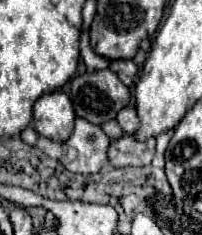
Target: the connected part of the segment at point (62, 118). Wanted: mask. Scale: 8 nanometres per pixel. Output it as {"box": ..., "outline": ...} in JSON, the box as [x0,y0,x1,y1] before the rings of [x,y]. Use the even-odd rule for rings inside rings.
{"box":[33,91,75,143],"outline":[[[63,91],[47,93],[39,97],[39,101],[35,101],[33,127],[41,137],[63,143],[71,135],[73,121],[75,121],[73,105]]]}

